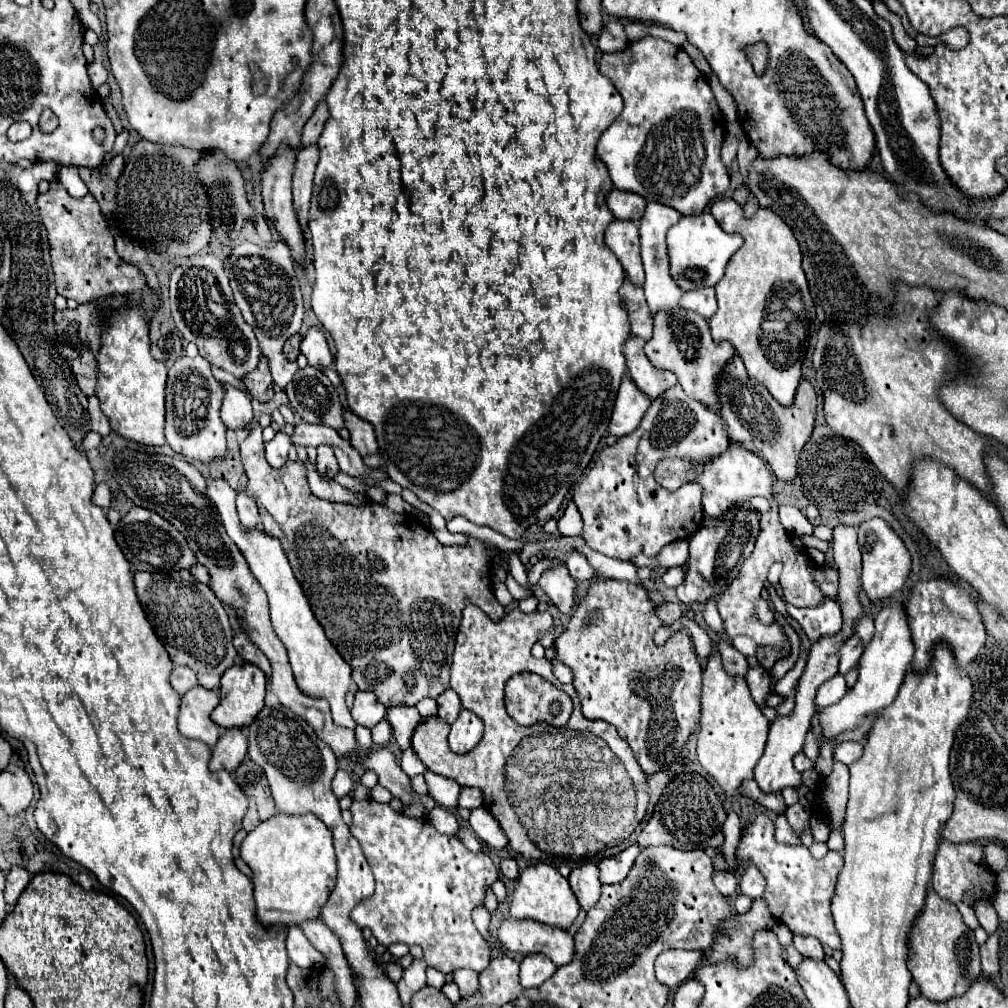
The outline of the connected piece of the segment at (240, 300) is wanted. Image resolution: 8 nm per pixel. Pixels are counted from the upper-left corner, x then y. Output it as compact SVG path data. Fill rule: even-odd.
M282 240L274 242L270 248L262 248L252 242L242 242L232 248L226 268L230 274L230 288L234 292L234 300L248 326L252 326L262 356L266 356L270 362L272 380L280 388L284 388L288 382L292 382L298 364L286 360L282 348L286 340L300 330L302 316L304 316L302 294L300 294L294 262L290 258L290 250Z

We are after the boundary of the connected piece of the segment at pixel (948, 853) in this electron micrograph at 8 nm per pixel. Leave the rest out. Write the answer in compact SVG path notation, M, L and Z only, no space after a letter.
M942 840L932 862L932 888L946 900L958 904L970 896L970 906L976 906L980 900L988 900L996 892L996 874L984 862L984 846L978 842L950 844Z

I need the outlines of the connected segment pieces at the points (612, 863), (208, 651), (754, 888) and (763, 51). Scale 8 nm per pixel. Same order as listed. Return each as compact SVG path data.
M630 846L624 852L620 852L618 856L606 858L598 864L600 870L600 882L602 884L618 884L626 878L626 874L630 872L636 856L638 856L640 848L638 846Z
M174 570L172 574L134 572L134 586L146 618L168 650L170 660L190 666L198 674L200 686L218 690L222 674L238 660L238 654L232 646L234 630L228 612L212 588L198 582L188 570Z
M746 866L740 878L740 892L750 898L762 898L764 894L764 876L756 870L756 866Z
M758 42L745 49L756 74L763 74L768 63L768 47L764 42Z

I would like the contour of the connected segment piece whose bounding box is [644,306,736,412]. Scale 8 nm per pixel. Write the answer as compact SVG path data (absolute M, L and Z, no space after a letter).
M676 306L672 310L660 310L654 316L654 336L646 342L644 352L656 368L670 370L676 374L678 382L682 384L682 388L688 396L704 402L708 408L712 408L716 412L720 410L716 382L718 382L720 370L734 356L736 350L730 342L716 344L712 340L706 318L700 318L700 314L684 310L680 306Z

